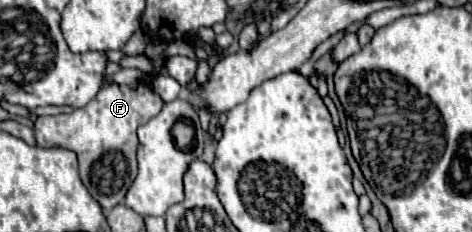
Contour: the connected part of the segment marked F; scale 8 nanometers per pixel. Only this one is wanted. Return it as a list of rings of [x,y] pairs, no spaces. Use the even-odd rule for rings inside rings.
[[[110,83],[100,87],[98,95],[84,107],[74,109],[68,115],[38,117],[34,133],[40,147],[62,147],[78,155],[80,179],[90,191],[90,195],[100,203],[104,211],[116,207],[124,201],[130,185],[138,175],[138,135],[136,129],[156,117],[164,101],[148,85],[128,87]],[[128,167],[128,177],[126,177]]]

